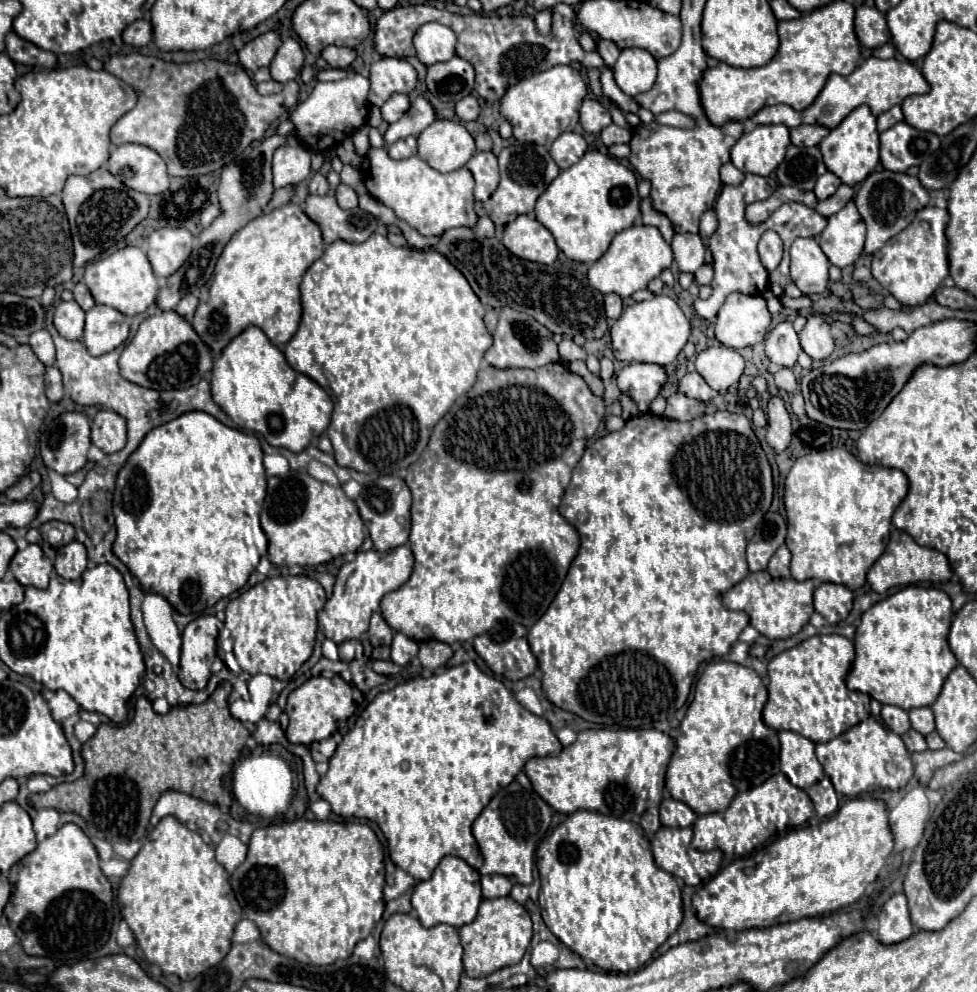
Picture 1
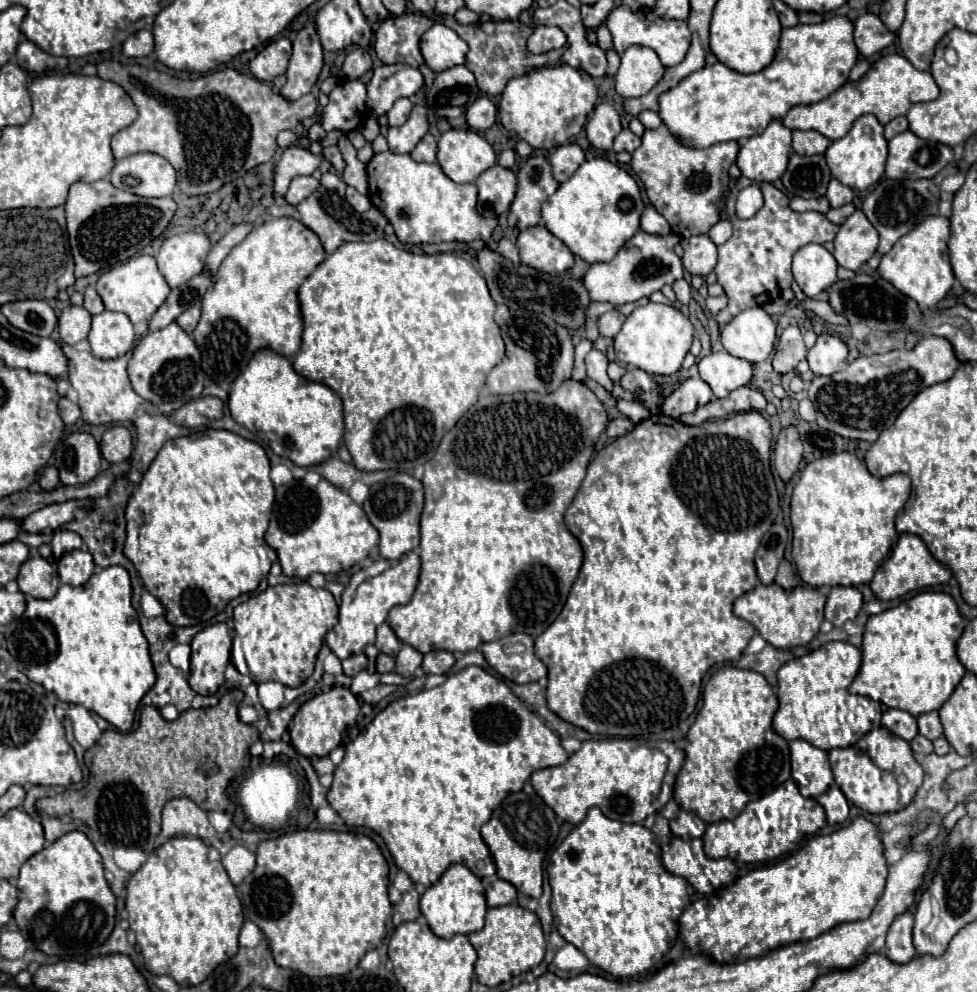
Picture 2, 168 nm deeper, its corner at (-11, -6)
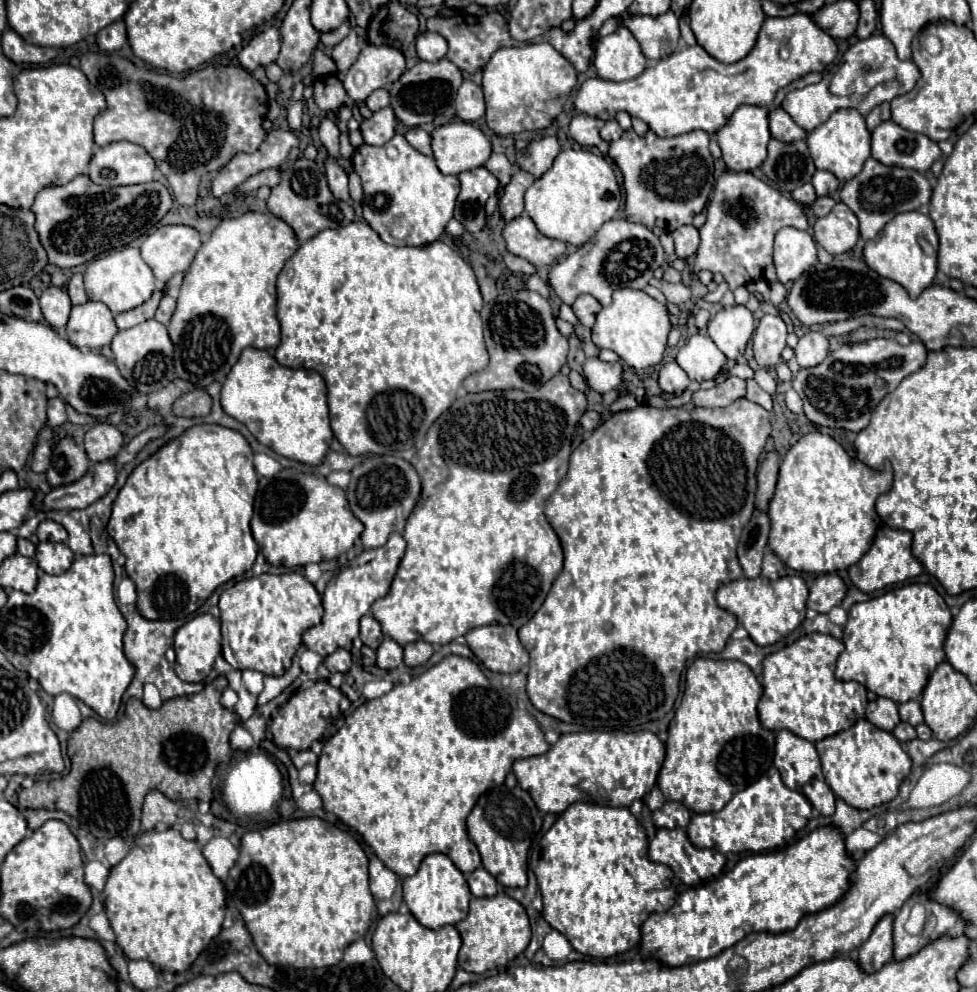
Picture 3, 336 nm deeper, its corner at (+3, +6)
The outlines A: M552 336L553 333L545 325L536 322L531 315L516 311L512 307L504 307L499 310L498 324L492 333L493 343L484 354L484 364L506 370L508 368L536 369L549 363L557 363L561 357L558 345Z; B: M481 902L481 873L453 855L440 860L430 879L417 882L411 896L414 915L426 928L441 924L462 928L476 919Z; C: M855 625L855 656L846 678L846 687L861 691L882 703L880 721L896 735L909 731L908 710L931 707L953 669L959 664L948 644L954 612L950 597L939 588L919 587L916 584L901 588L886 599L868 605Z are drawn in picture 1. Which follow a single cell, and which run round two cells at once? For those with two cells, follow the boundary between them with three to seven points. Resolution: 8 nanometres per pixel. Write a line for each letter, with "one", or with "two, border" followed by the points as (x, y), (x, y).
A: one
B: one
C: two, border (882, 704), (893, 704), (907, 711)

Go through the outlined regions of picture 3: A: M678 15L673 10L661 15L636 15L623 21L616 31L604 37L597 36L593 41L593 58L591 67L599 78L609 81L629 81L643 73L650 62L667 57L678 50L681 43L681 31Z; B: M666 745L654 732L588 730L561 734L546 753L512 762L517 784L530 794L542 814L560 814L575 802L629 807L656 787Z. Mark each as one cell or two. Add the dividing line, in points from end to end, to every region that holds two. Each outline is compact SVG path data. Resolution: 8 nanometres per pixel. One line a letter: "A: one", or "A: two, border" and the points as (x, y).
A: two, border (622, 26), (633, 35), (640, 46), (641, 52), (649, 62)
B: one

